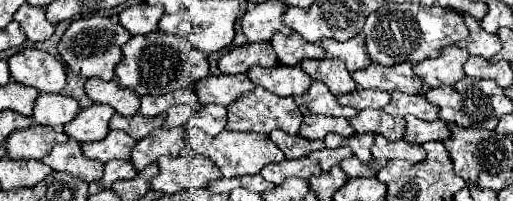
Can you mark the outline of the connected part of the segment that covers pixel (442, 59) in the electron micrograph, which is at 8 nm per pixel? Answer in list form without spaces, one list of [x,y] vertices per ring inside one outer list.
[[[447,46],[439,52],[437,58],[425,58],[413,66],[415,74],[429,86],[443,86],[443,84],[455,84],[465,76],[463,64],[469,58],[469,54],[457,46]]]

